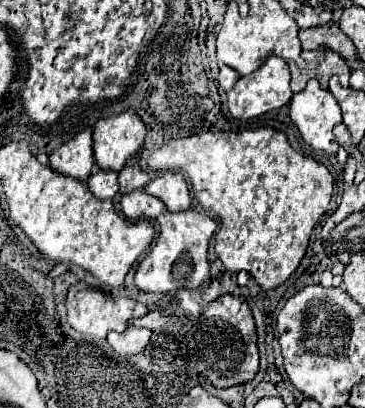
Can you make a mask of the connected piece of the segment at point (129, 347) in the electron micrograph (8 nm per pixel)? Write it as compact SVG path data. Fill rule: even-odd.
M128 327L124 333L116 333L110 331L108 333L108 343L110 347L122 355L122 357L130 357L130 355L138 355L144 351L144 347L150 341L152 331L150 329L136 329L136 327Z

